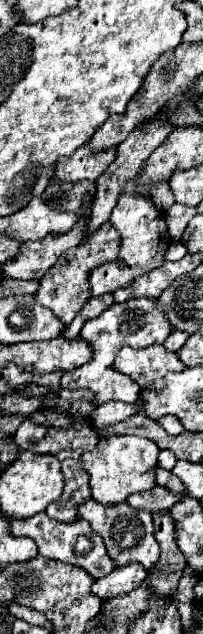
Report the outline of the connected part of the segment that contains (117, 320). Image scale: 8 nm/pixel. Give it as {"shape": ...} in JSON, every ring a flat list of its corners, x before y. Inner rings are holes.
{"shape":[[137,298,137,300,127,300,123,304,113,304,97,318,85,322,85,326,81,330,81,338,85,338,85,342,89,342,93,356,81,368,65,372,61,378,61,388,65,388,65,390,91,390,93,398,95,398,93,400,95,406,101,406,109,400,135,402,141,388,129,376,117,372,113,368,113,360,123,346,143,348,143,346,151,346,151,344,163,344,169,334,171,334,169,322,163,316,163,312,155,308,155,298]]}

